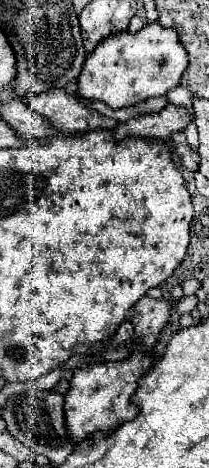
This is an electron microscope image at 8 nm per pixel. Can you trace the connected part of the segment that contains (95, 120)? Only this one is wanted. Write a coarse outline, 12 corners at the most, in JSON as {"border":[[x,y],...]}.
{"border":[[59,88],[31,96],[37,114],[61,132],[115,128]]}

